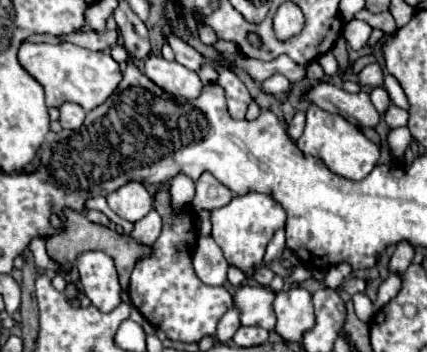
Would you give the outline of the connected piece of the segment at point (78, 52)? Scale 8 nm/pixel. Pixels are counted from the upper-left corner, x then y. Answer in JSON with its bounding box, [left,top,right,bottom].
[19,41,121,111]

